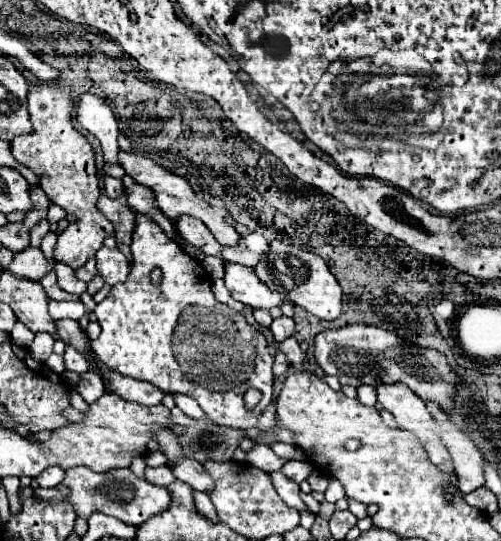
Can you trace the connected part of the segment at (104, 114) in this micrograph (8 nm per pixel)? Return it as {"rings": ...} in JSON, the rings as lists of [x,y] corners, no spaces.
{"rings":[[[83,93],[77,99],[77,117],[75,121],[93,133],[101,145],[103,145],[103,155],[107,163],[117,163],[117,119],[109,105],[99,99],[97,95]]]}

